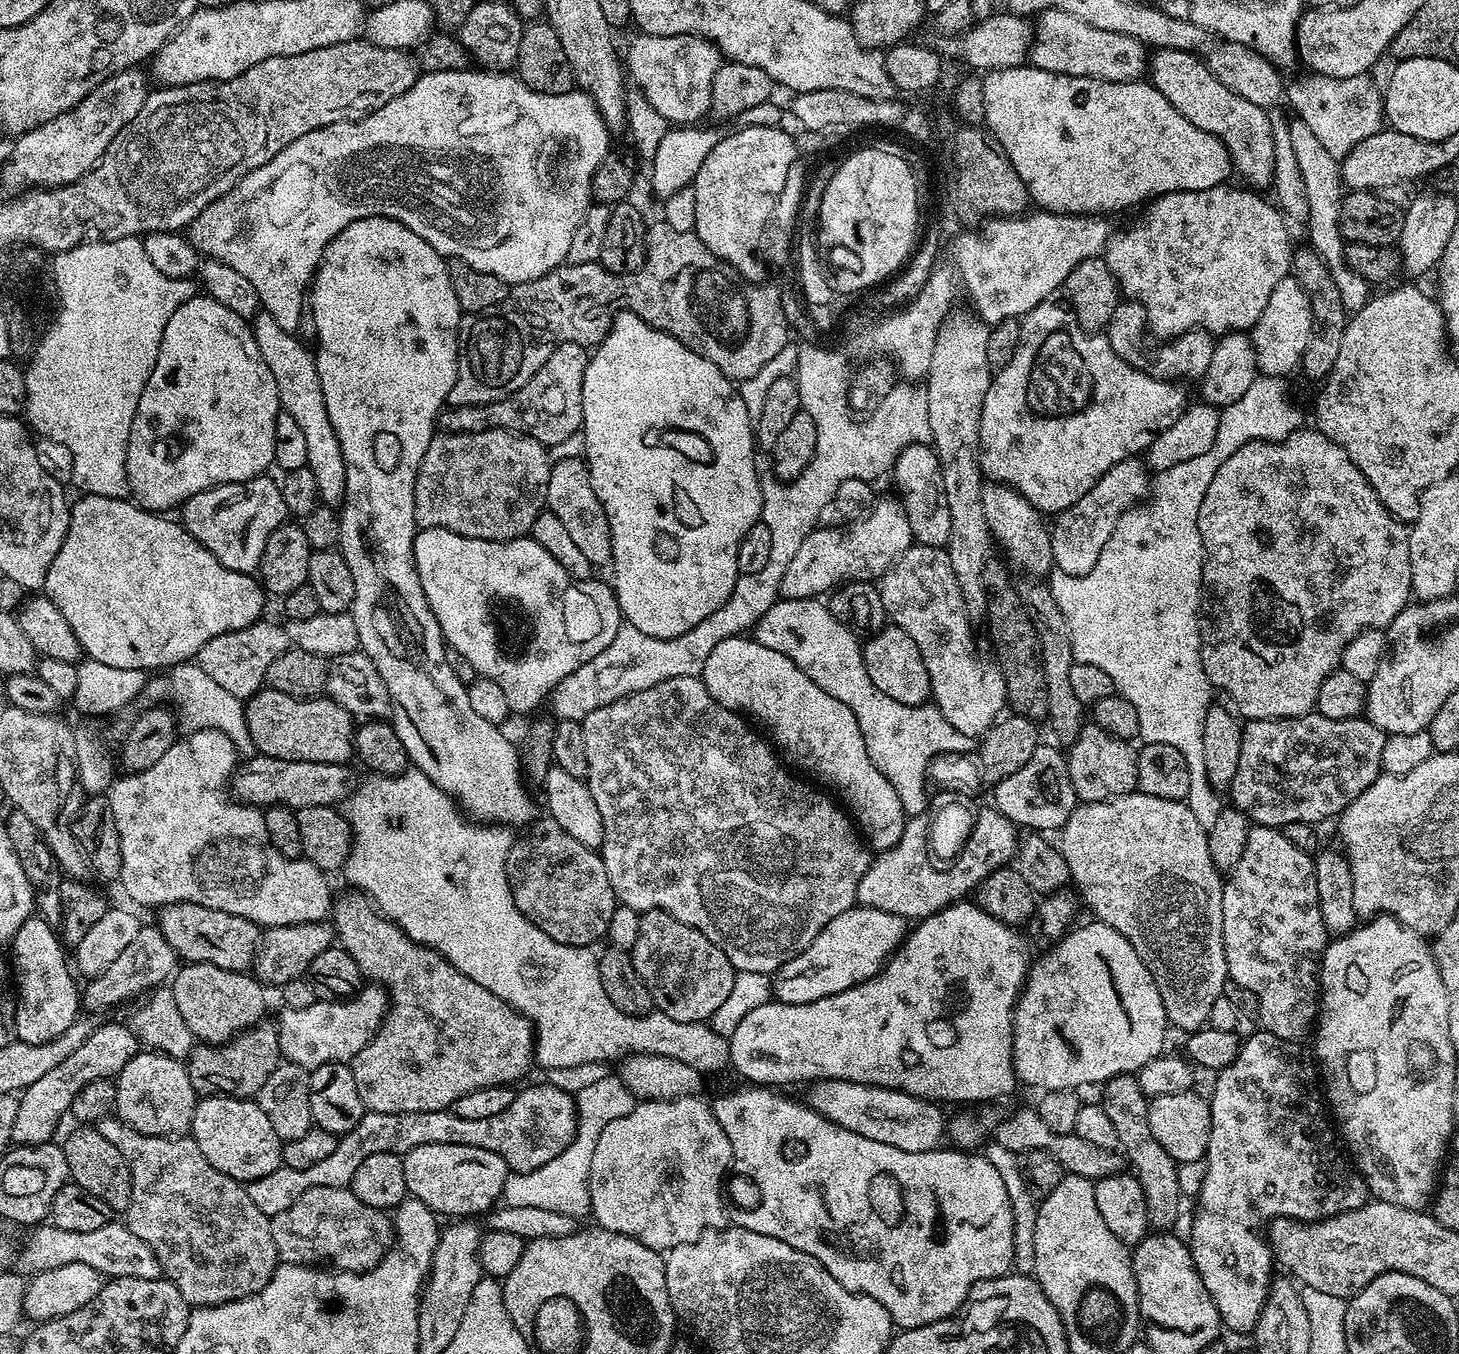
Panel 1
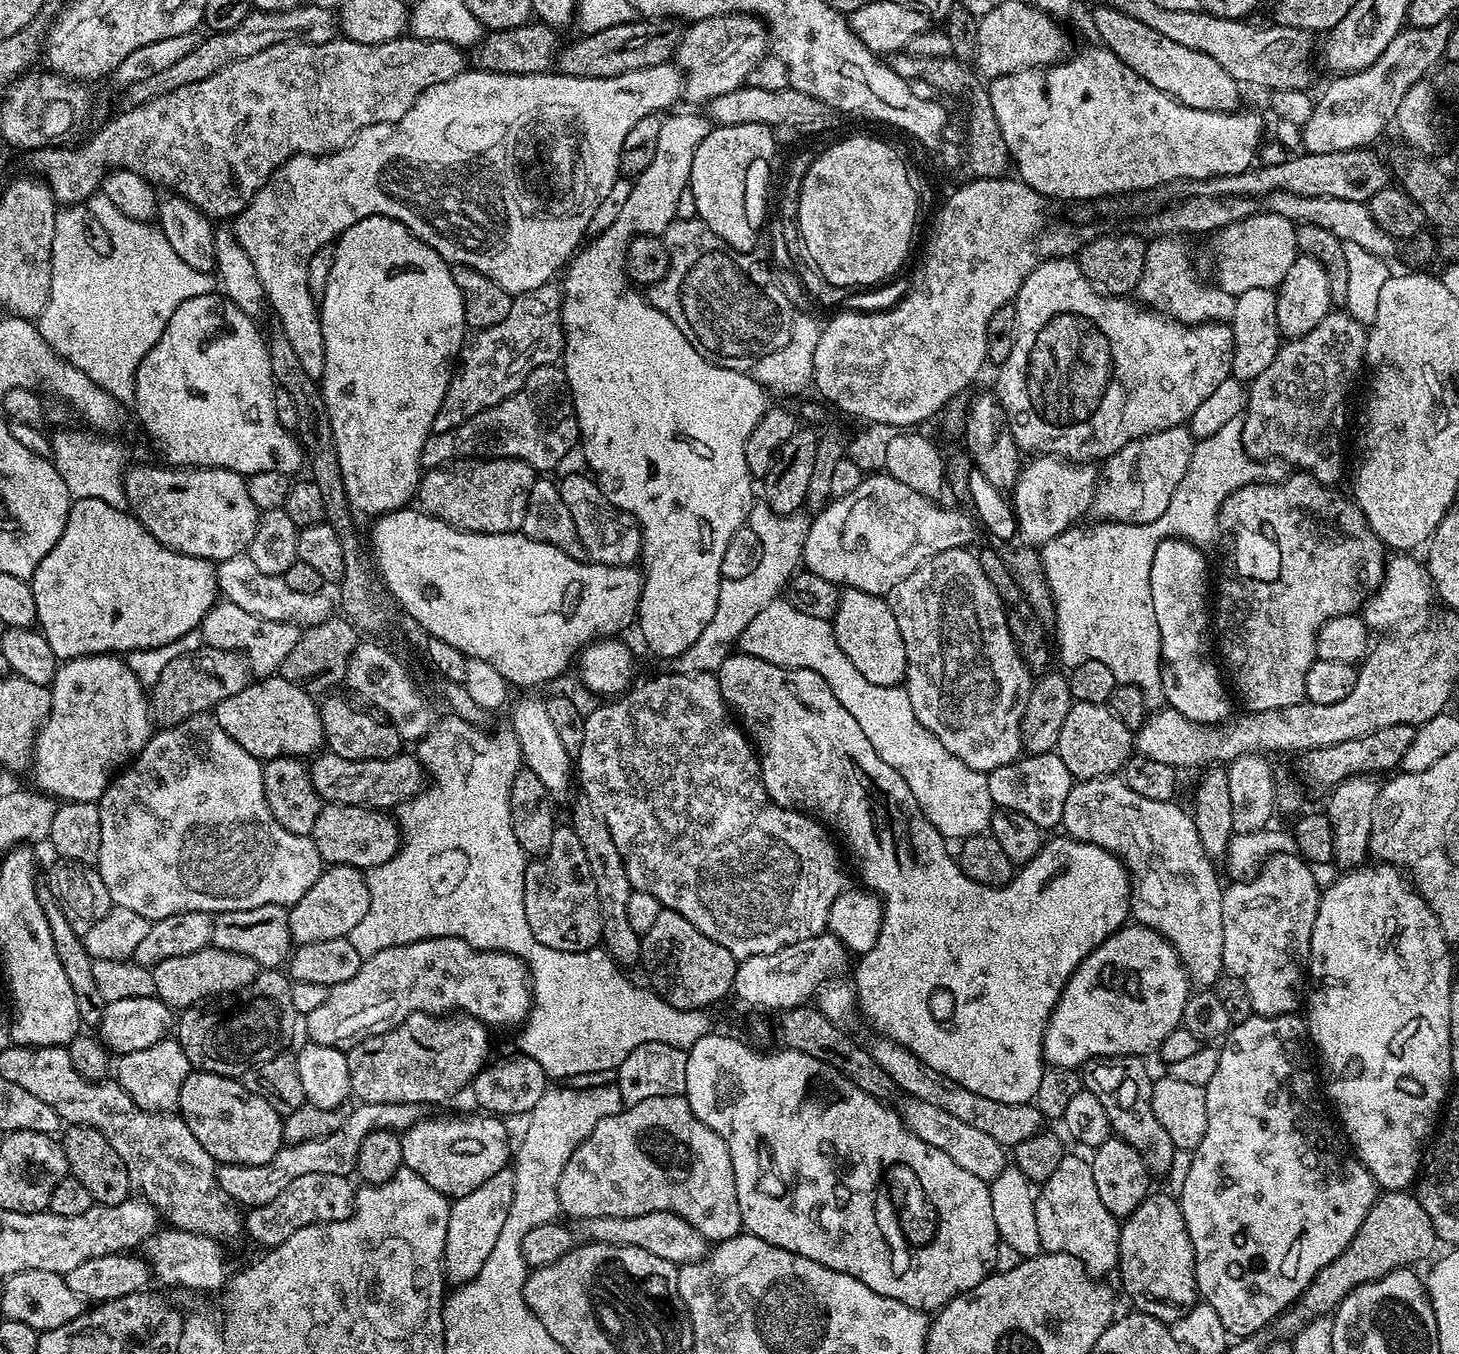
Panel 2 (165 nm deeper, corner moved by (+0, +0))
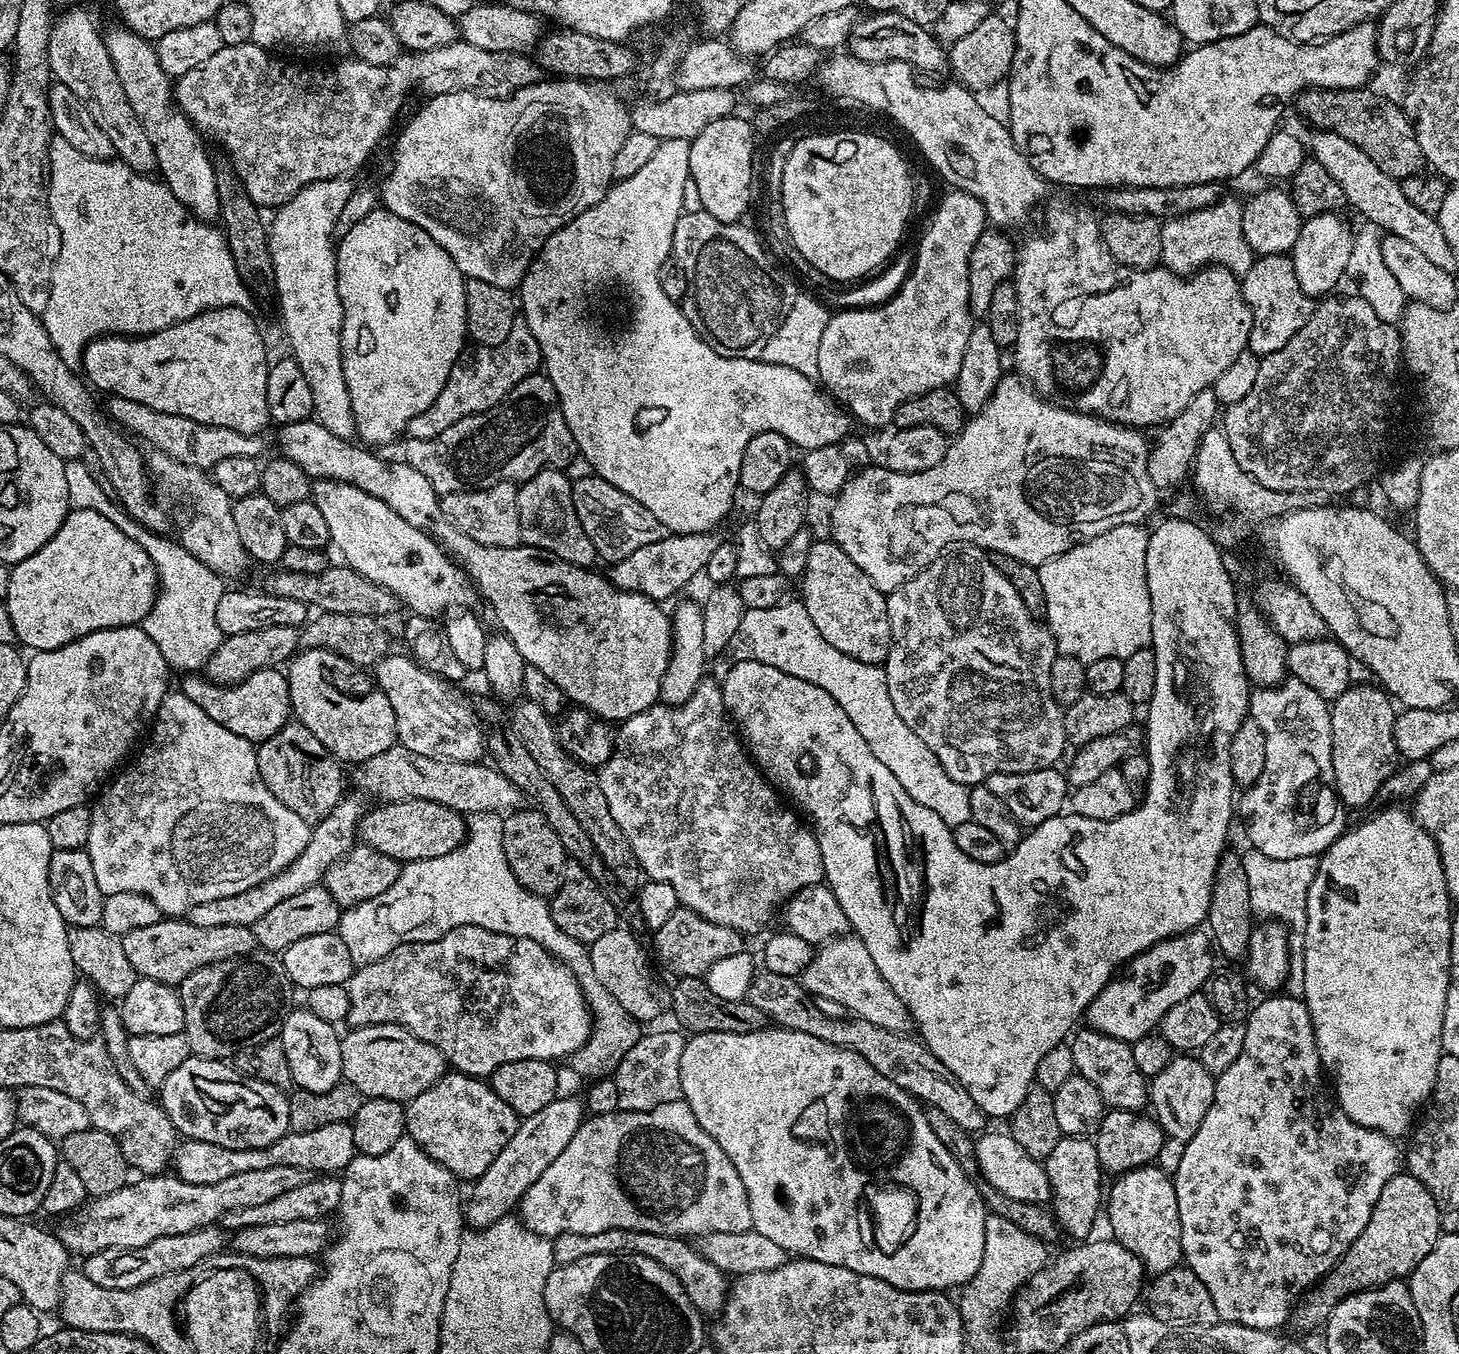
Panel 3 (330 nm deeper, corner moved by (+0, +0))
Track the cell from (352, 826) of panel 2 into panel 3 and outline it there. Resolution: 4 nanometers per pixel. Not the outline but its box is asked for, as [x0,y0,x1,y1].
[358,800,466,862]

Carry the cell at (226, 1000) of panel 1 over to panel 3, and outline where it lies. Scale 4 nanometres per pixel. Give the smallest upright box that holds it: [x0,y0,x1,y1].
[122,918,257,986]

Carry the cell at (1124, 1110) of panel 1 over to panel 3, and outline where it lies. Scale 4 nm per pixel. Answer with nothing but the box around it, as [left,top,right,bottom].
[1070,1026,1150,1112]

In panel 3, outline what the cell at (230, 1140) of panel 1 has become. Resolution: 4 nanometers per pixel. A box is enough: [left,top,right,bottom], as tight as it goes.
[158,1056,290,1150]

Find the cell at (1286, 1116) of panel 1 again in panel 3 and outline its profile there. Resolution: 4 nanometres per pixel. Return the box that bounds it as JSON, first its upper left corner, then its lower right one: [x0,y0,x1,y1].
[1172,994,1402,1330]

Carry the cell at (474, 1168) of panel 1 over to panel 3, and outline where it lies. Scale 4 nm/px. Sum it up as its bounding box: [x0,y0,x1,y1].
[404,1070,518,1182]

